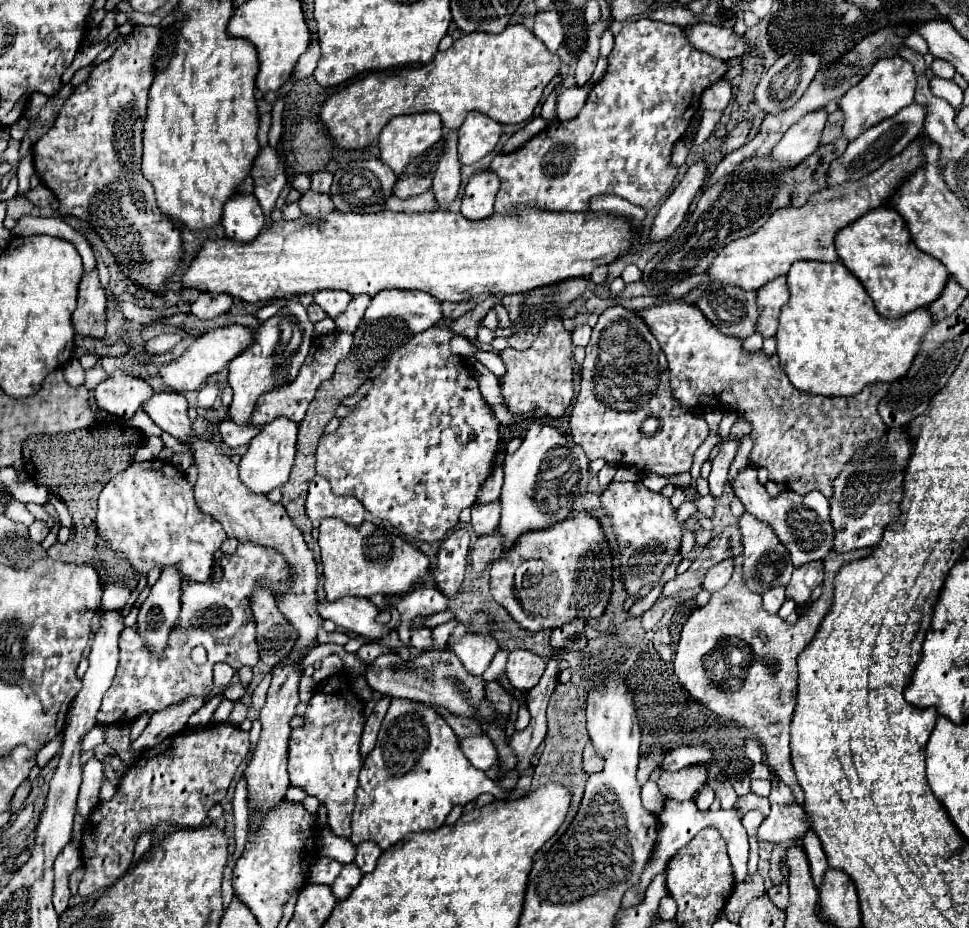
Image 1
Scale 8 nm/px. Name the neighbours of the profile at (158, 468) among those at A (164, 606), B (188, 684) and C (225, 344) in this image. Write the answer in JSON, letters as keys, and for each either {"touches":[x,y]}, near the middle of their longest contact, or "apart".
{"A":{"touches":[179,569]},"B":{"touches":[198,580]},"C":"apart"}

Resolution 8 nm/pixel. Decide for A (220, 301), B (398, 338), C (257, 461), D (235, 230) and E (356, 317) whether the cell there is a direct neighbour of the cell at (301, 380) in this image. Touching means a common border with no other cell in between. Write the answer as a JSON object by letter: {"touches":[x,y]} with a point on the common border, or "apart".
{"A":"apart","B":{"touches":[327,379]},"C":{"touches":[279,418]},"D":"apart","E":{"touches":[343,331]}}

